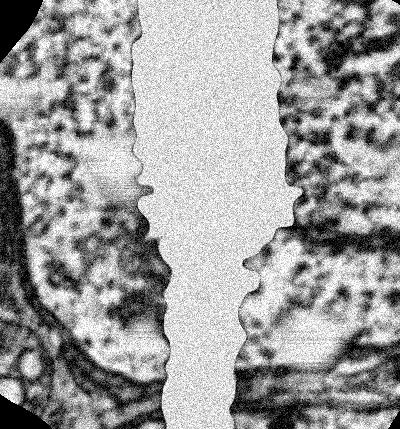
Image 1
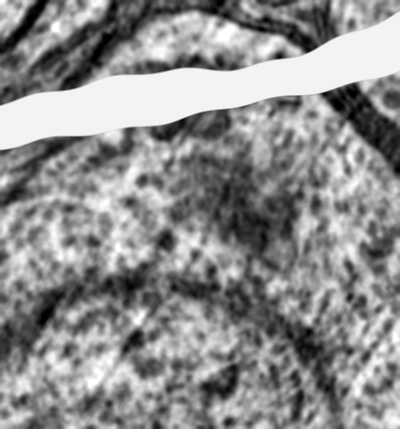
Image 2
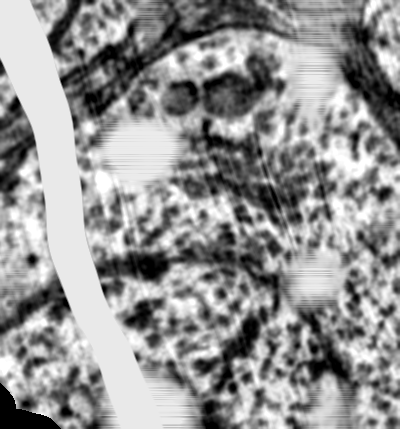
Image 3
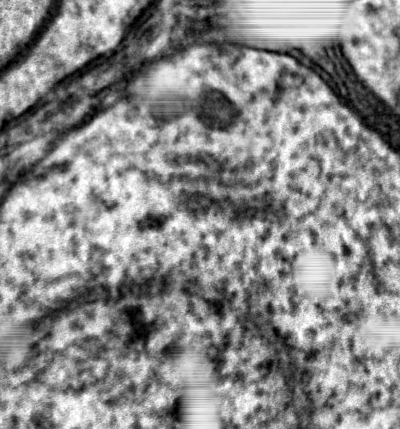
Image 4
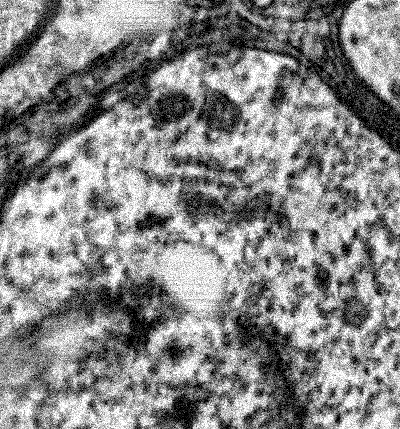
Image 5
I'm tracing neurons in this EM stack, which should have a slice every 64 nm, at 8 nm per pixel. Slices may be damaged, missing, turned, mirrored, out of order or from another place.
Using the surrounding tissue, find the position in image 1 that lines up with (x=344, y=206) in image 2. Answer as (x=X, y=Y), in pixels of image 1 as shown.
(x=71, y=157)

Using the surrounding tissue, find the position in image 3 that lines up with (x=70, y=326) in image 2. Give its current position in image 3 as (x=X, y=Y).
(x=45, y=314)

